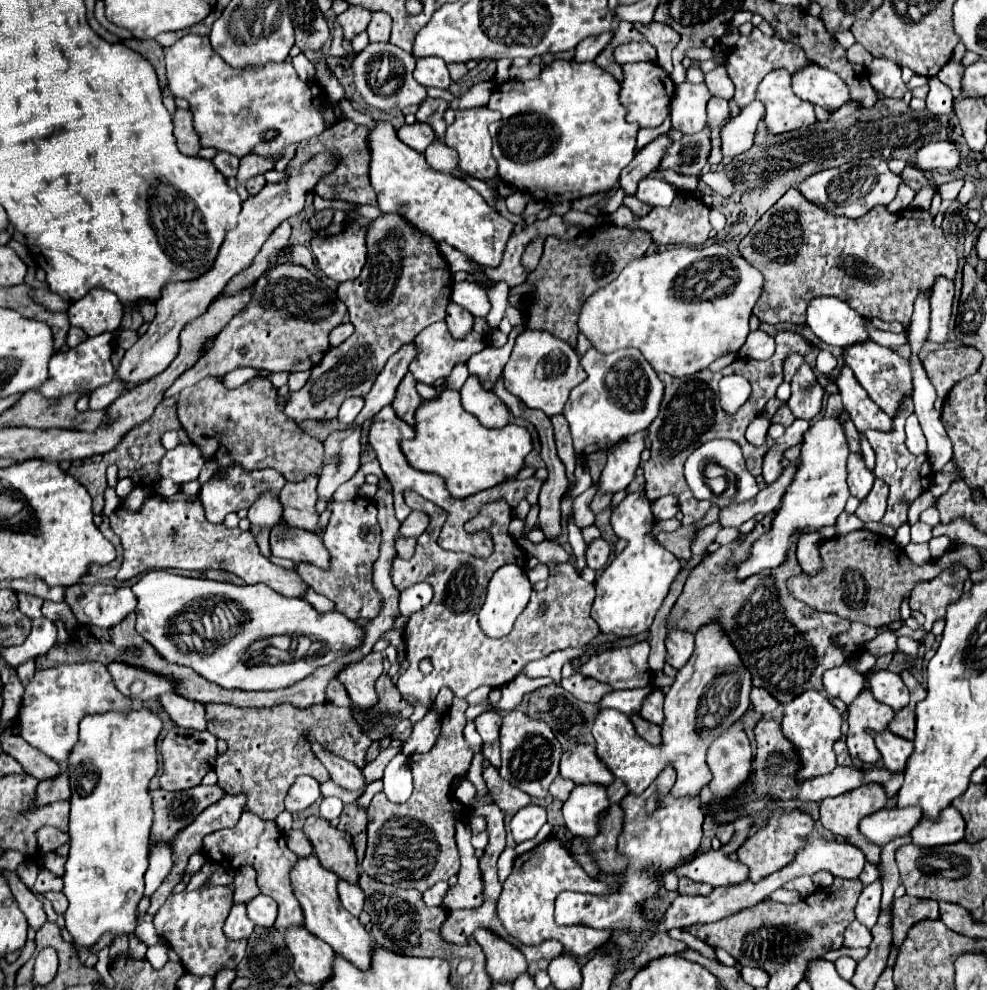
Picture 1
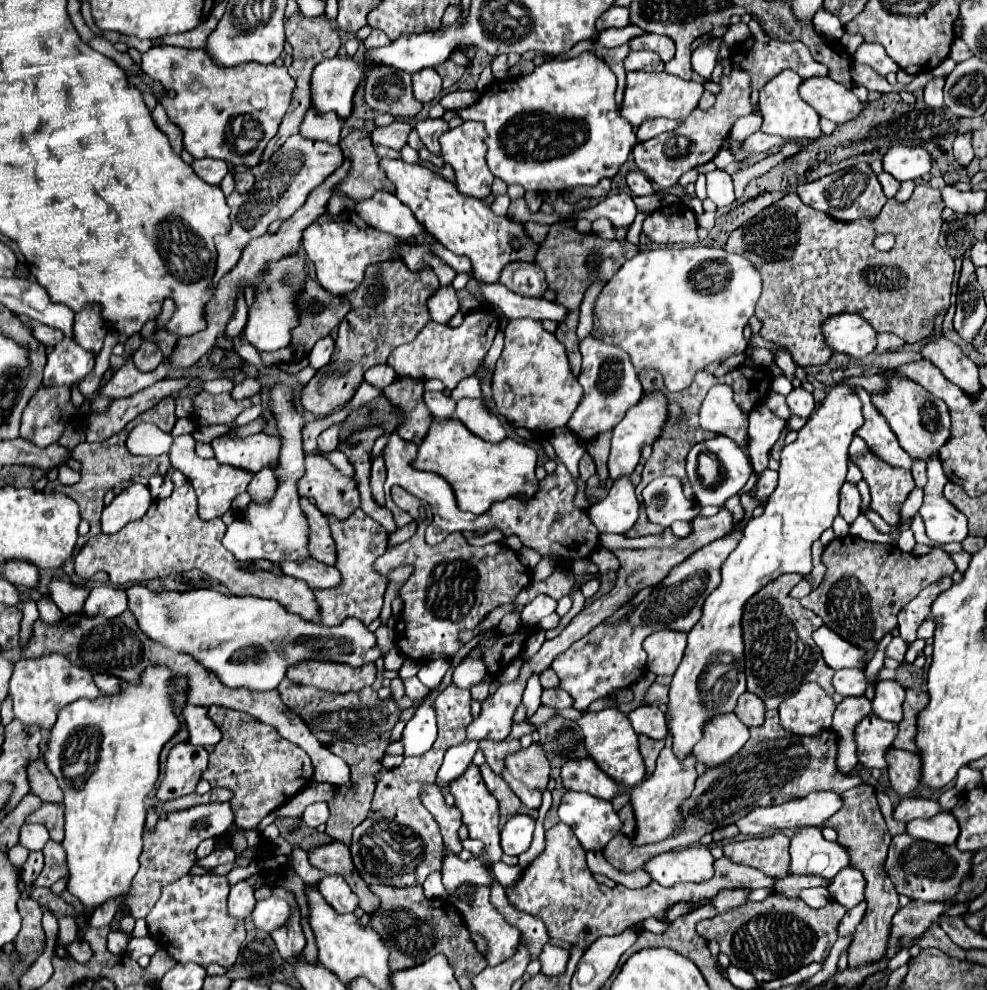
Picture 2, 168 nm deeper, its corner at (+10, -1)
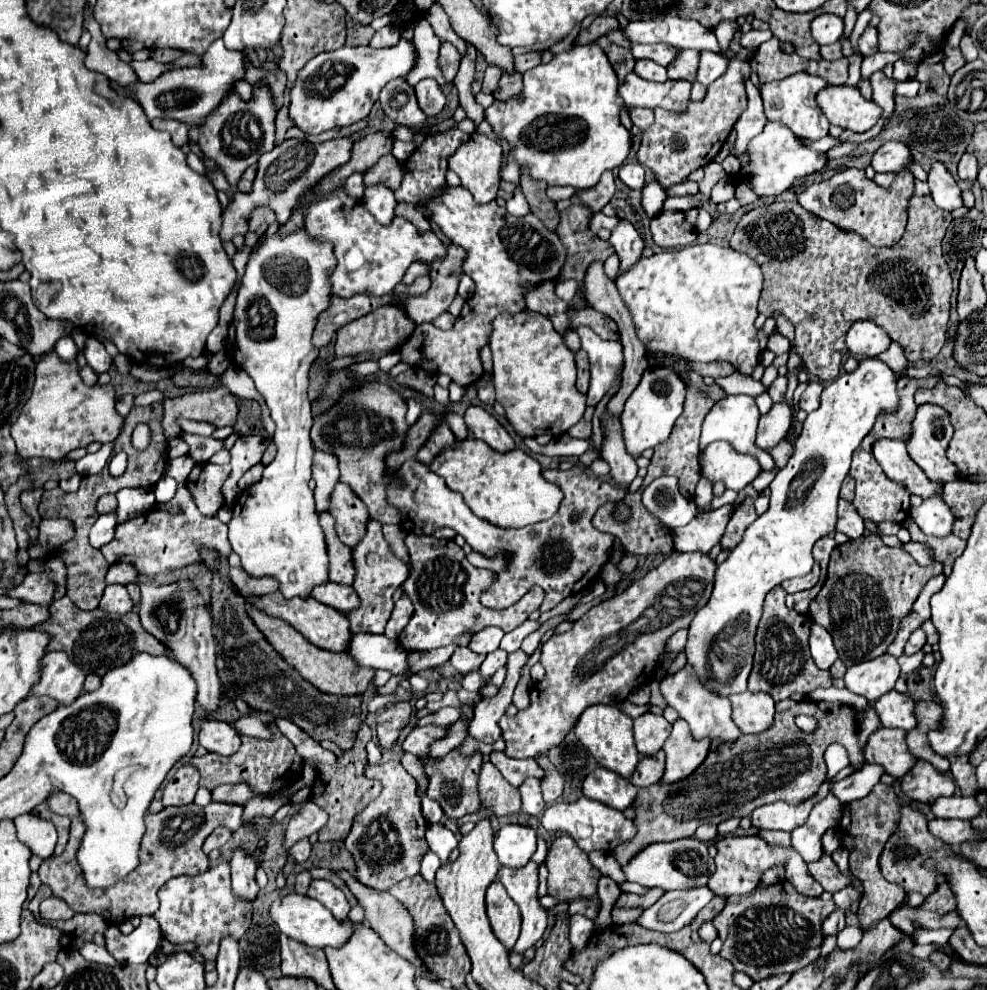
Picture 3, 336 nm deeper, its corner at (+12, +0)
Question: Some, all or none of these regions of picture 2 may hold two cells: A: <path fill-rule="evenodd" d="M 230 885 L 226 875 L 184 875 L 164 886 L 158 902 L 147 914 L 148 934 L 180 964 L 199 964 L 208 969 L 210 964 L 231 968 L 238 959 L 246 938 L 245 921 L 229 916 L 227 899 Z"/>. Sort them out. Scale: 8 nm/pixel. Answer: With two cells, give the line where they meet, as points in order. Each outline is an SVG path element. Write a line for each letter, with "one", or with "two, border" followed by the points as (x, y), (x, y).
A: one

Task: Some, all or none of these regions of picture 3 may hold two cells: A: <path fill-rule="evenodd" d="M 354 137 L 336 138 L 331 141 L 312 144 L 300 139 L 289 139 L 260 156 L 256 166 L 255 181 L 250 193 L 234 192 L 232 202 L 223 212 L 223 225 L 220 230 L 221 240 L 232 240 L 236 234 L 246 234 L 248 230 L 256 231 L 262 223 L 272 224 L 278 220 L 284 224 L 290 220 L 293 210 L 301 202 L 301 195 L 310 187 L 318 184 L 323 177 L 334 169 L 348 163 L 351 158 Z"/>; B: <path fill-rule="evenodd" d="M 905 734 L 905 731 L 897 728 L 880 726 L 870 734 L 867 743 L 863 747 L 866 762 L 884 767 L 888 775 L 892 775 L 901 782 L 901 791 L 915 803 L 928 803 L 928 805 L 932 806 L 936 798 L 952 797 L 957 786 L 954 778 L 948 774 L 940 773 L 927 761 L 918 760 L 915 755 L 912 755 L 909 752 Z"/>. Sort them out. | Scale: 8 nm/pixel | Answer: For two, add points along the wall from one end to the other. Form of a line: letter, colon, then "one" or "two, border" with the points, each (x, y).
A: two, border (278, 219), (268, 207), (258, 205), (248, 215), (249, 229)
B: two, border (918, 760), (909, 770), (899, 780)

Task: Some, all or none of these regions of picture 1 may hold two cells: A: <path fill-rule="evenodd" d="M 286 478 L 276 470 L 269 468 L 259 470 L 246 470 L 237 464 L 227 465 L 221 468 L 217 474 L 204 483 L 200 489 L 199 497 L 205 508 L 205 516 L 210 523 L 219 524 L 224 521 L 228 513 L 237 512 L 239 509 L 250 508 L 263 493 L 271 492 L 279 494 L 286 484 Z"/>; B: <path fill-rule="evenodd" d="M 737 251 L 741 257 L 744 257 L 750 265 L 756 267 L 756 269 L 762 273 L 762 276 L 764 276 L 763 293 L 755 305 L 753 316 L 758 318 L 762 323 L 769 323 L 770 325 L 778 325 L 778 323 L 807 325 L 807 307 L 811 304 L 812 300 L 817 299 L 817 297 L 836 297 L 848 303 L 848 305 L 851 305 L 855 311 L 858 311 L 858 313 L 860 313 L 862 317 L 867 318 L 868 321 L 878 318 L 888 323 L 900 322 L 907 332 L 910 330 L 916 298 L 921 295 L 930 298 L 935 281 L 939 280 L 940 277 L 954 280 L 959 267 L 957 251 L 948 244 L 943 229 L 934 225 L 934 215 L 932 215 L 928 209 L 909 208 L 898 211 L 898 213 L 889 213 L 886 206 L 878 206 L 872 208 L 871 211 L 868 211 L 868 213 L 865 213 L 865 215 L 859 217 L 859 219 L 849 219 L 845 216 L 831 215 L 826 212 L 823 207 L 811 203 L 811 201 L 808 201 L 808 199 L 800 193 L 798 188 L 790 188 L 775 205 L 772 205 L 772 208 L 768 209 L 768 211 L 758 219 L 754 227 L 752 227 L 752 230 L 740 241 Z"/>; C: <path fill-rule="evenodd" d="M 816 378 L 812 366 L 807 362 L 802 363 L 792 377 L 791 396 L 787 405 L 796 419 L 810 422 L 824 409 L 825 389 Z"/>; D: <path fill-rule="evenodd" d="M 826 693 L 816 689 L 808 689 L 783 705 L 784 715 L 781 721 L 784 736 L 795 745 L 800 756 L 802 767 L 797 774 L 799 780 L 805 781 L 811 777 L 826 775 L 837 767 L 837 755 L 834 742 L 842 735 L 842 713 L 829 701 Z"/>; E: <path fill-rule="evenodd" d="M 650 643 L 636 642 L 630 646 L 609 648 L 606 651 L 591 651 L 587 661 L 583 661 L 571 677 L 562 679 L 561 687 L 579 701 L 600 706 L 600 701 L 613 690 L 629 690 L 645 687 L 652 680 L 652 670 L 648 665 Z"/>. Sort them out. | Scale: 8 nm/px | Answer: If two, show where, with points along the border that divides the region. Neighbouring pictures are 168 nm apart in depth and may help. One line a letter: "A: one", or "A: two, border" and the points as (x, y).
A: one
B: one
C: one
D: one
E: two, border (576, 671), (600, 682), (607, 683), (613, 689)

